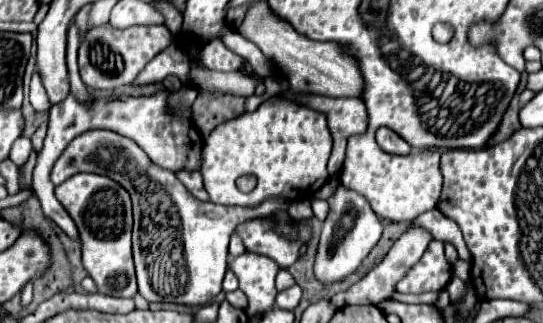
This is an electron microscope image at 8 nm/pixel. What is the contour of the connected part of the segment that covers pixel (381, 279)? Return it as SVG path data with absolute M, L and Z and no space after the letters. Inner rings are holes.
M418 225L408 227L408 229L396 239L396 243L392 245L392 249L390 249L388 255L384 257L384 261L382 261L380 265L376 265L376 267L374 267L366 277L362 277L358 283L354 283L348 291L342 291L342 293L334 295L334 297L332 297L332 303L334 303L336 307L344 307L344 305L364 305L364 303L368 303L368 305L378 305L380 301L384 301L384 299L394 291L394 283L400 281L406 274L406 271L422 257L422 253L426 251L426 247L428 247L428 243L430 243L432 239L434 239L432 233L426 231L426 229L422 229L422 227L418 227Z

